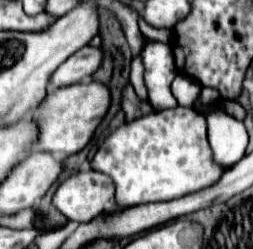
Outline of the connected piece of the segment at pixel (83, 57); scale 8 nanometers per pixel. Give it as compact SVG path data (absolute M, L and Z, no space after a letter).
M92 46L80 48L80 52L74 52L64 64L60 64L52 72L50 82L48 82L50 88L70 86L70 84L88 80L96 72L96 68L100 66L100 60L102 60L100 48L92 48Z

